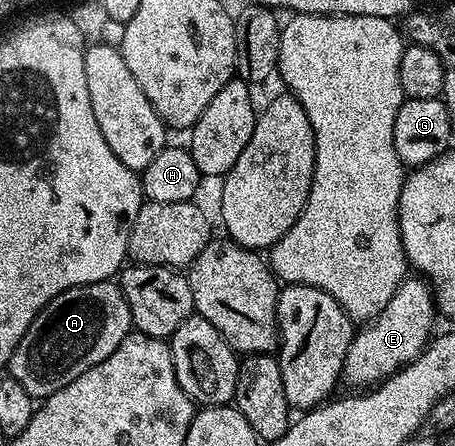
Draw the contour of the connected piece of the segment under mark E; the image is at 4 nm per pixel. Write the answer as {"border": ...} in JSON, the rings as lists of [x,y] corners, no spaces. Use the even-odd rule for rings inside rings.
{"border":[[[405,279],[397,287],[395,294],[391,294],[391,302],[383,306],[381,313],[375,319],[368,321],[362,327],[365,328],[362,332],[360,329],[354,335],[341,371],[346,385],[354,384],[357,390],[376,386],[424,352],[426,344],[435,332],[433,329],[435,301],[432,287],[424,279],[416,279]]]}

